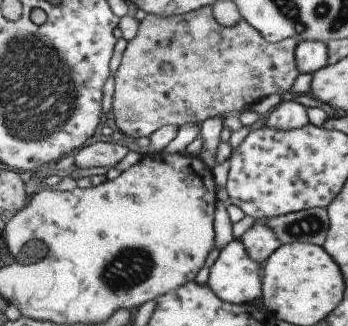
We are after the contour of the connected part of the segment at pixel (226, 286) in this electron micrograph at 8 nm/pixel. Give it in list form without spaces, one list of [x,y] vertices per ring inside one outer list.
[[[232,239],[209,266],[207,285],[222,302],[250,304],[261,298],[258,270],[260,263],[246,254],[241,239]]]

